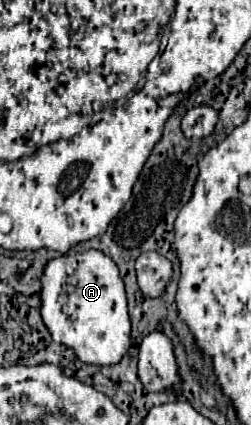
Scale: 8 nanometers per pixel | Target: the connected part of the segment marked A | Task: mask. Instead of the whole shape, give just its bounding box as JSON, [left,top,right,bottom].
[40,249,130,367]

